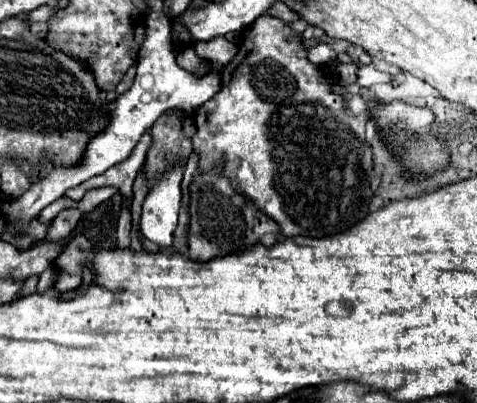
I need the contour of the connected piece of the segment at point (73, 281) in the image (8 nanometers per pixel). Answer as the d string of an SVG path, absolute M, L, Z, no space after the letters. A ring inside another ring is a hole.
M61 273L58 276L55 284L53 285L53 289L57 292L66 292L73 290L76 287L79 287L83 281L82 276L78 275L68 275L66 273Z

